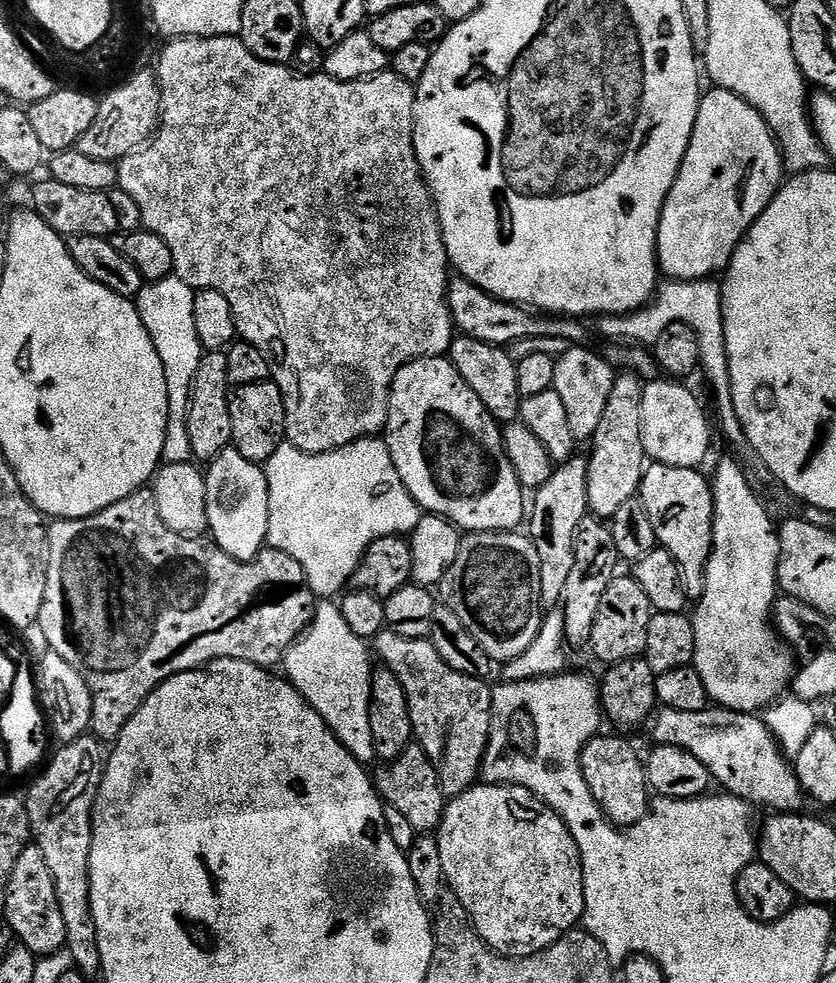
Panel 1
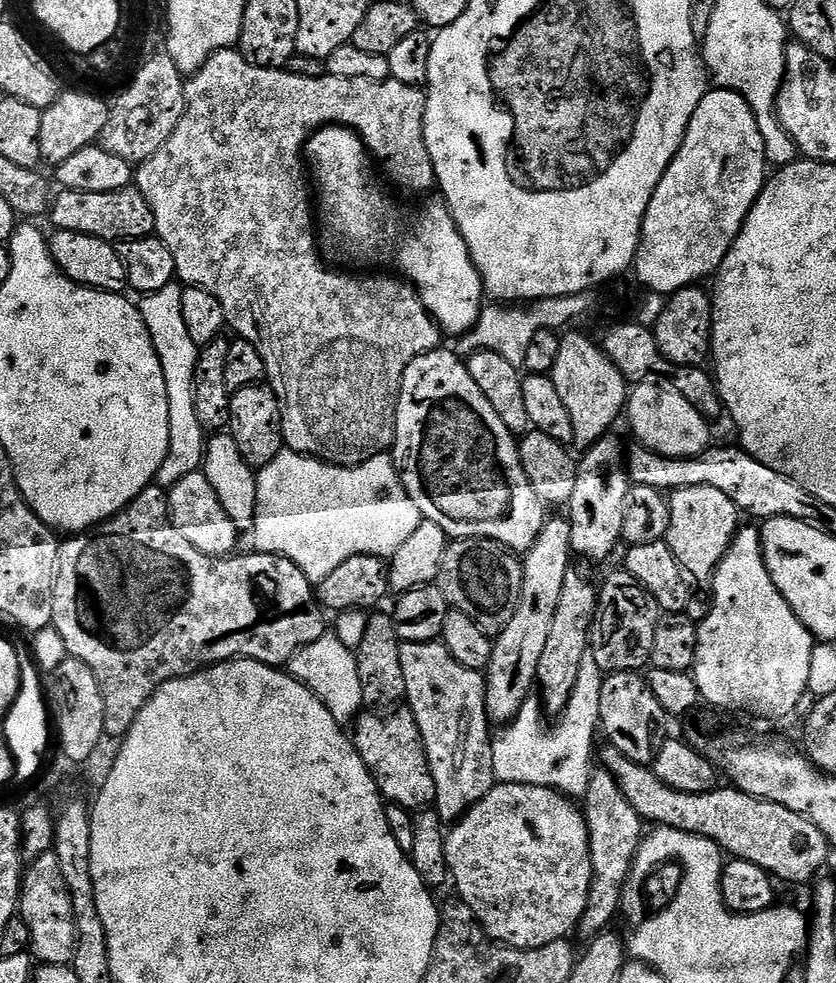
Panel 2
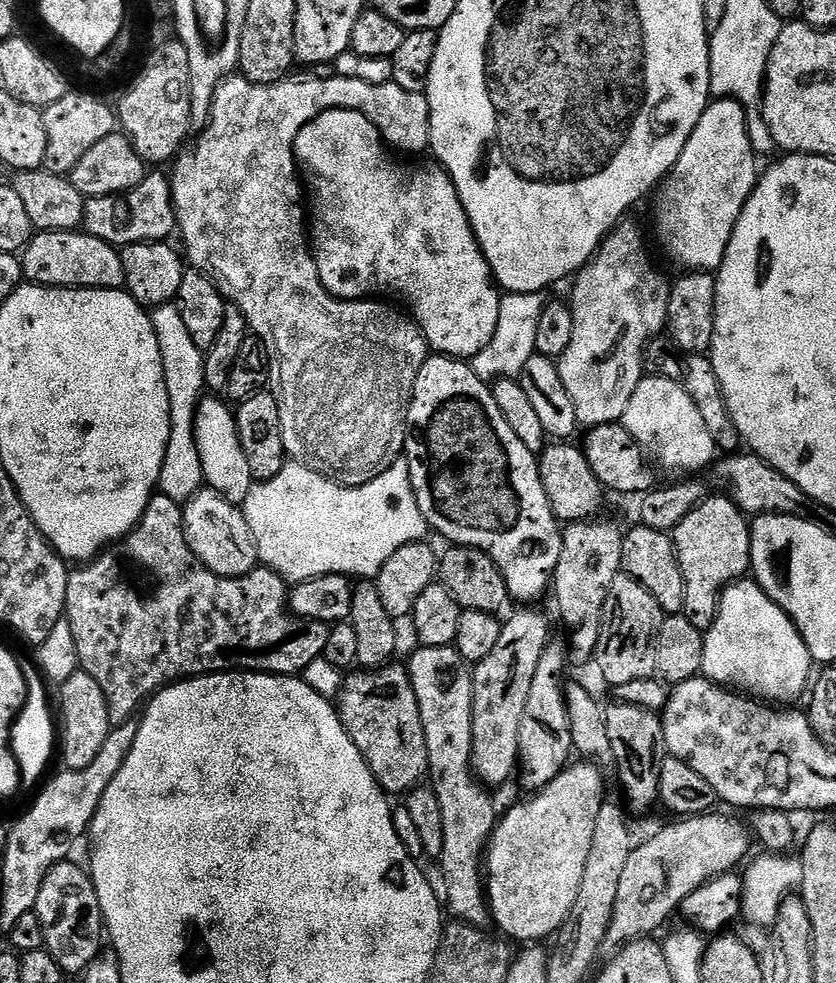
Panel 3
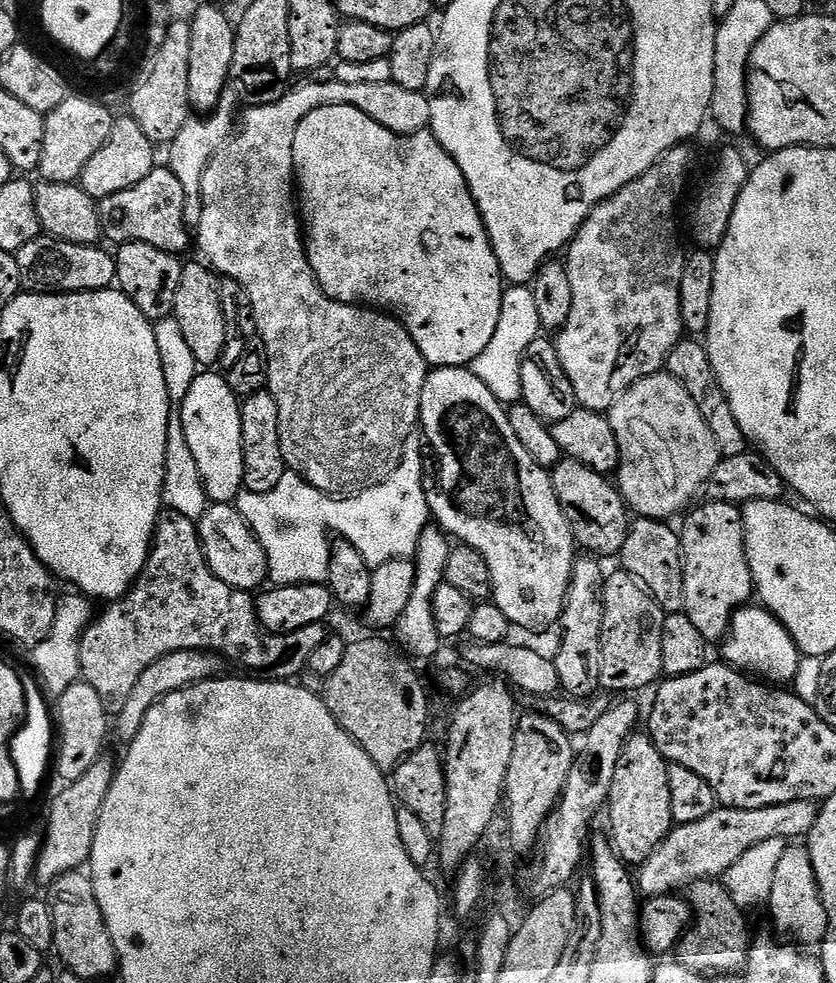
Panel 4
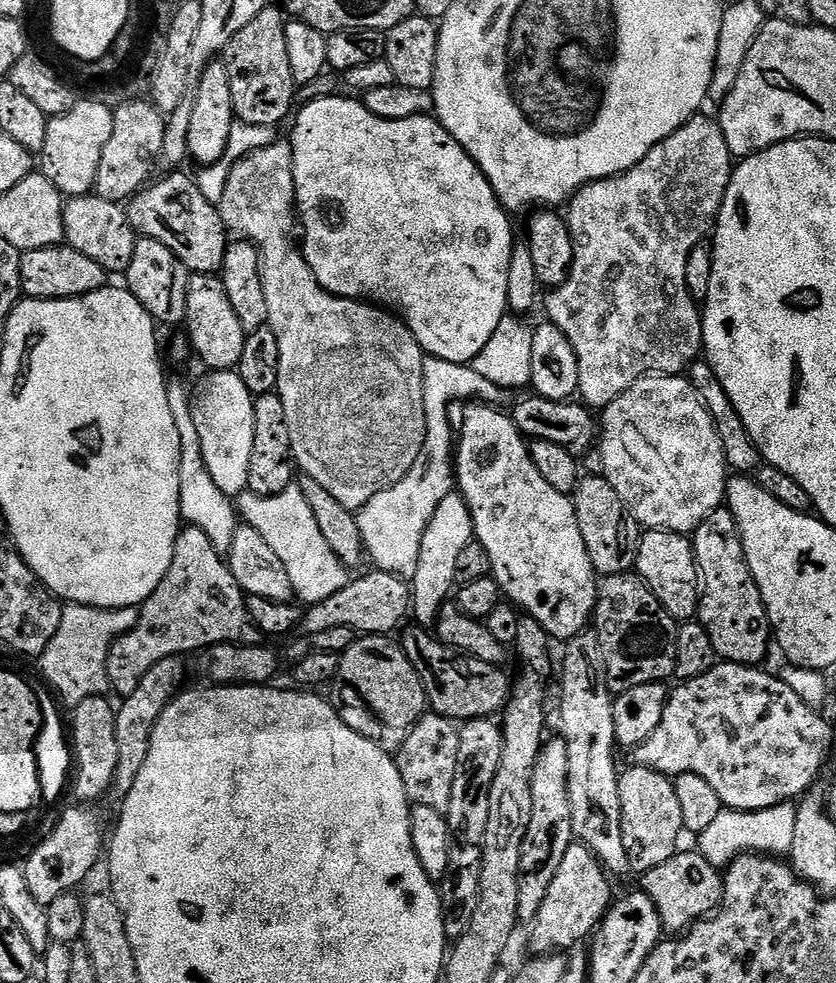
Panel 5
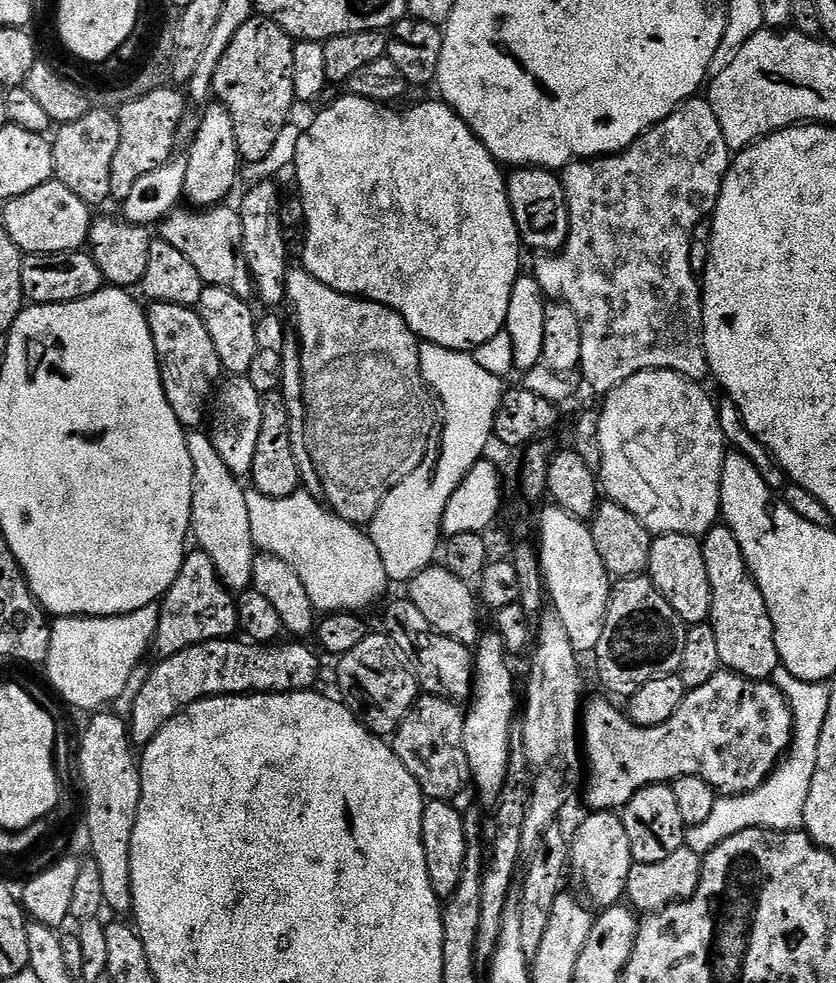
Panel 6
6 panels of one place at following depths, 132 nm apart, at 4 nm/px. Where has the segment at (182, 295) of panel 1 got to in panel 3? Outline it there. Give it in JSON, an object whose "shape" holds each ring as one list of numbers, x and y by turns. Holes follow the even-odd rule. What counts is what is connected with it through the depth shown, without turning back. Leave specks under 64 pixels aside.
{"shape":[[175,303,163,304,151,313,154,334,158,334,158,350,162,350,162,370,166,374,166,394,170,394,170,442,160,471,159,491,178,502,186,502,205,487,202,458,198,458,198,442,194,434,196,407,205,395,204,352,194,346,186,330,186,321]]}

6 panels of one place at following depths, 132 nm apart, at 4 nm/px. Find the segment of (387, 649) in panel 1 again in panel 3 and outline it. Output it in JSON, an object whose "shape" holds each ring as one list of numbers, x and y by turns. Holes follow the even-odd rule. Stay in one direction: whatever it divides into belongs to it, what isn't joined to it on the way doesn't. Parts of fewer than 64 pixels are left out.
{"shape":[[455,647,417,649,406,660,406,667,414,686,414,698,418,698,418,714,422,714,430,786,438,794,438,807,442,809,442,854,438,858,444,875,442,896,447,911,452,911,457,921,487,929,490,913,486,895,486,849,496,829,498,811,492,801,493,793,472,771,472,668]]}

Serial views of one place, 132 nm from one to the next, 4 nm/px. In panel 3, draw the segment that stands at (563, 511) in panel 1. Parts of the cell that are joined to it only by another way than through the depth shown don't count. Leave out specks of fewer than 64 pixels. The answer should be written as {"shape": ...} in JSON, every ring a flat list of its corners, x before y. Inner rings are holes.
{"shape":[[524,606,521,612,516,612,507,621,503,621,500,633,498,634,498,642,494,645,491,654,486,654,486,658,482,658,480,664,472,668,472,721,474,722,474,746,472,747,472,771,476,773,476,779,489,789,496,790,499,784,504,784,508,779,513,779,514,773,518,768,520,751,518,750,518,726,522,726,522,710,526,710,526,698,530,694,530,681,534,679,534,670,538,670,538,658,542,658,542,650,550,642,548,636,548,620,540,612,535,612,535,607]]}

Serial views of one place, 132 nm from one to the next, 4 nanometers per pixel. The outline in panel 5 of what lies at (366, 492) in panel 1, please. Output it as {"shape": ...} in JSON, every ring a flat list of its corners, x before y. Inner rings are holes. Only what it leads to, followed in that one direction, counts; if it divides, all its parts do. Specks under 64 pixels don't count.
{"shape":[[428,356,424,361,424,401,426,402,426,414,429,419,428,429,426,430,426,436,424,438,424,445,422,446,420,453,418,454,418,460,414,462,414,466,410,466,410,472,406,474,406,478,402,478,402,482,398,482,394,486,390,486,386,490,382,490,382,494,374,494,374,498,370,498,370,502,366,502,366,506,360,509,358,515,356,516,356,522,360,527,360,534,364,539,364,550,365,553,373,560,375,567,381,572,389,572,395,576,401,578,411,578,414,574,416,568,418,568,418,552,419,546,422,544,422,536,426,531,427,523,430,522,430,518,434,515,434,510,437,509,439,502,442,498,446,498,454,492,454,420,448,417,448,407,451,404,456,404,459,400,464,400,463,402,483,402,489,406,504,406,509,403,508,396,510,396,509,389,499,388,494,386,494,382,486,382,486,378,482,378,482,374,478,374,478,370,474,370,471,364,459,364,458,362,446,362,445,360,439,360,433,356],[299,486,282,490,282,494,277,496,258,497,245,490,238,497,238,512,243,523,258,530,270,550,274,550,278,556,278,562,289,575,290,586,297,601,304,600,305,605,317,604,330,598,330,594,338,594,338,590,348,584,349,569,326,546,326,540,318,530,318,522,314,522,314,514,310,514,310,505,306,503]]}

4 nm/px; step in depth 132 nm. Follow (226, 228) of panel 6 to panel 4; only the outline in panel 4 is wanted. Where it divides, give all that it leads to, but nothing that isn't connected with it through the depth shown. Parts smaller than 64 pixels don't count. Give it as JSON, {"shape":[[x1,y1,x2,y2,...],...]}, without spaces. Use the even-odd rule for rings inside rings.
{"shape":[[166,166,153,168,142,182,138,182,138,186,99,201,98,209,103,239,109,240,109,245,146,242,173,254,184,254,188,248,190,229,184,217,186,194,182,190,182,182,178,182]]}

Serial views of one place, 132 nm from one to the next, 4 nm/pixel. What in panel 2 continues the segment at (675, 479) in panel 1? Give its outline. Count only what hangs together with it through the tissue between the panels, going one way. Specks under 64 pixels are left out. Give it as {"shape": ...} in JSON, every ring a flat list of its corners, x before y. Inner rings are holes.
{"shape":[[690,486,671,493,668,506,670,522,666,543,685,573,697,585,707,585,741,527,742,513,722,490,714,490,714,486]]}

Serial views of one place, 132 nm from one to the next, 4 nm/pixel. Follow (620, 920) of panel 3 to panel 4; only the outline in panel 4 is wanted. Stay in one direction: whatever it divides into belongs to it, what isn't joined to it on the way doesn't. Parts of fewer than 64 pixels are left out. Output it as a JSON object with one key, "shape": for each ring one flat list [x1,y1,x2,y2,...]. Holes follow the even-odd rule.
{"shape":[[795,800,778,806,766,806,762,810,717,806,713,812,706,814,706,818,702,818,702,822,675,825,666,839,658,846,658,850,654,850,654,854,650,854,650,858,645,864,639,865,634,876,636,887,641,897,644,898,667,896,677,890,687,889,689,884,699,880,714,880,723,877,724,873,730,870,730,866,734,866,734,862,738,862,738,858,742,858,742,854,746,854,746,850,750,850,762,842,771,840,796,842,799,841,796,840,799,836,800,839,807,837,808,831,816,821,817,811,817,805,811,800]]}

